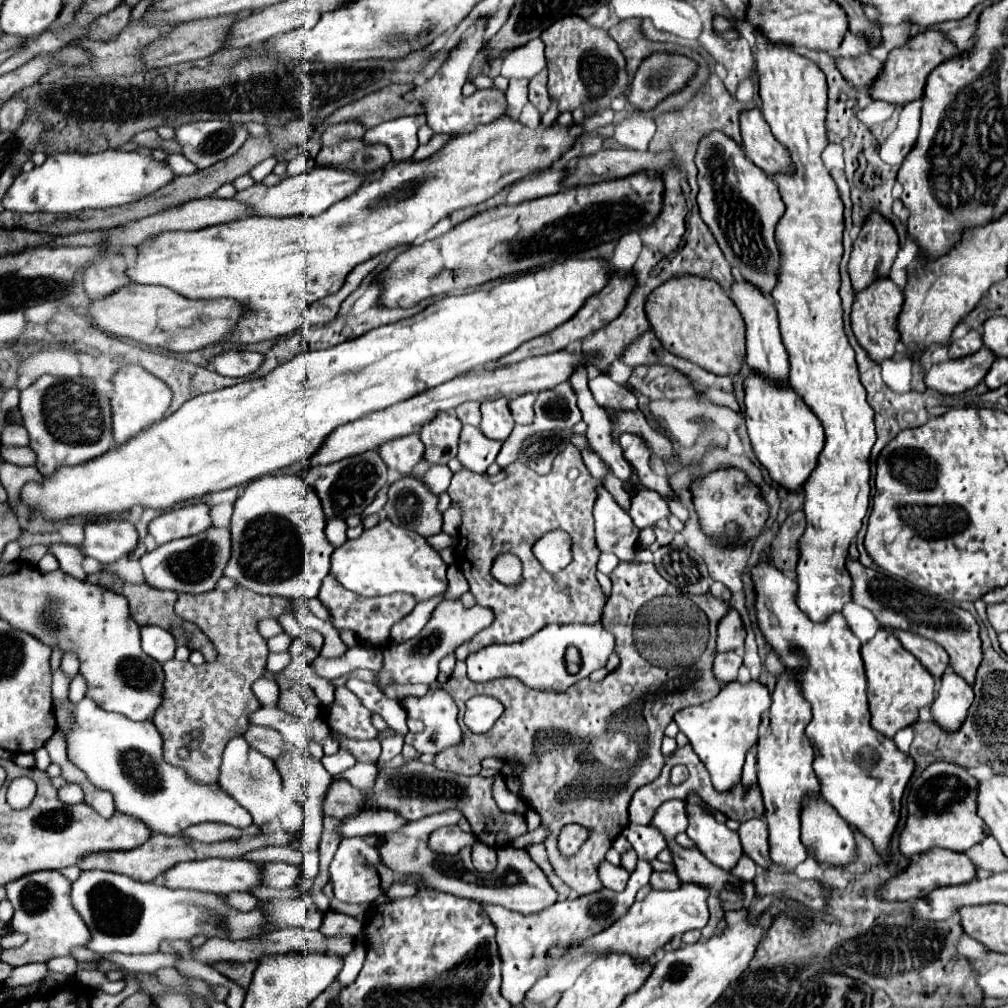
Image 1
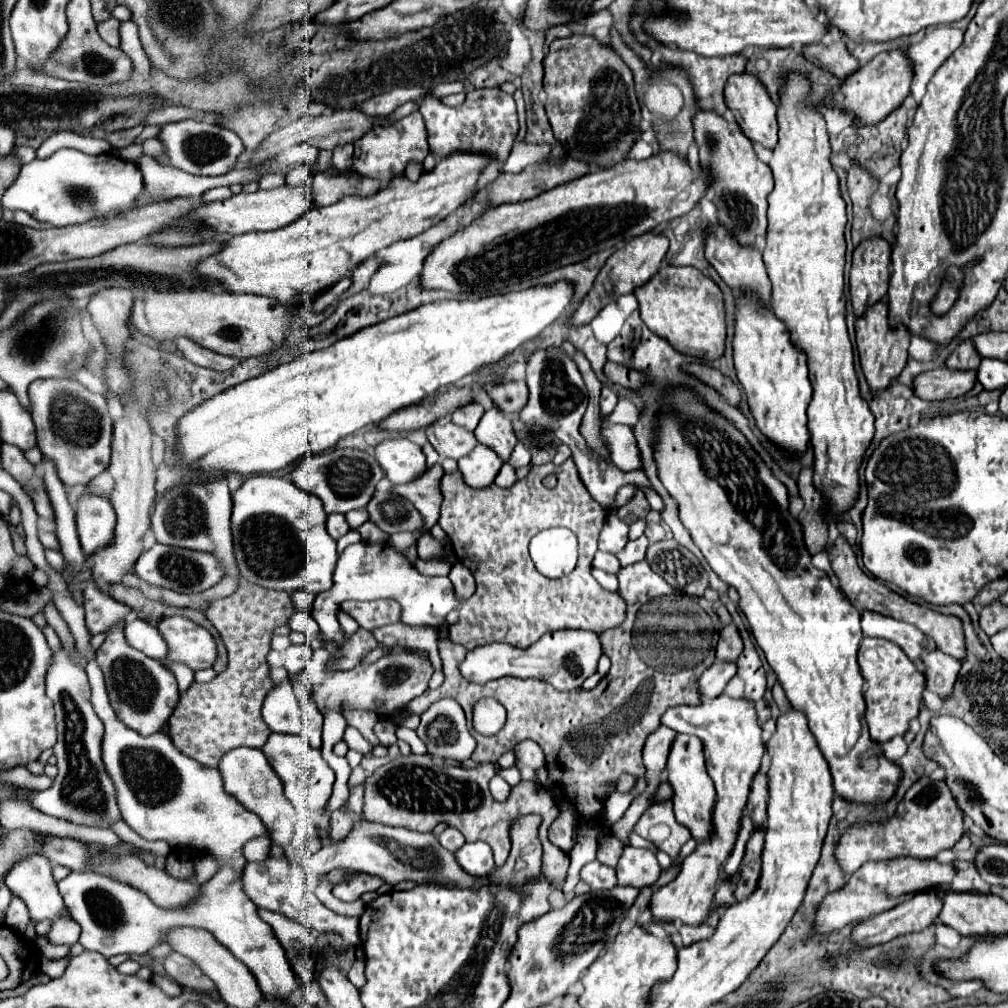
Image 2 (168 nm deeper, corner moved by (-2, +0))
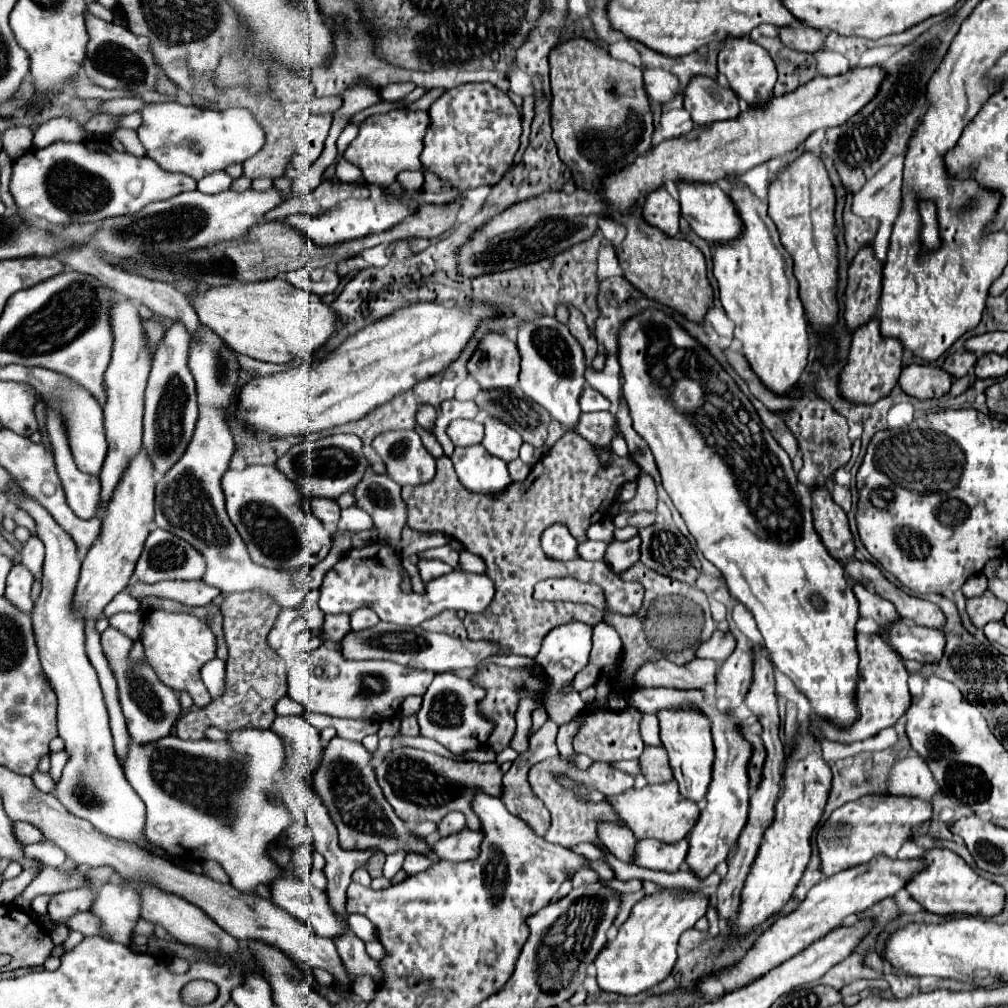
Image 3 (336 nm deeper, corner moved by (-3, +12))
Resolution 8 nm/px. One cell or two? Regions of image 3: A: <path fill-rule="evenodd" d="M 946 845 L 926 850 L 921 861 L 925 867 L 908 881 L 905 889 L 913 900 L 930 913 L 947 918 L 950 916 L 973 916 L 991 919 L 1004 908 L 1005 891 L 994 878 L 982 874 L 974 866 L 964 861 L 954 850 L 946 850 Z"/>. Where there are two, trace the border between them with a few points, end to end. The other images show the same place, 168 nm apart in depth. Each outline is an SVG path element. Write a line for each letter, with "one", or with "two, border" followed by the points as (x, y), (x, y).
A: one

